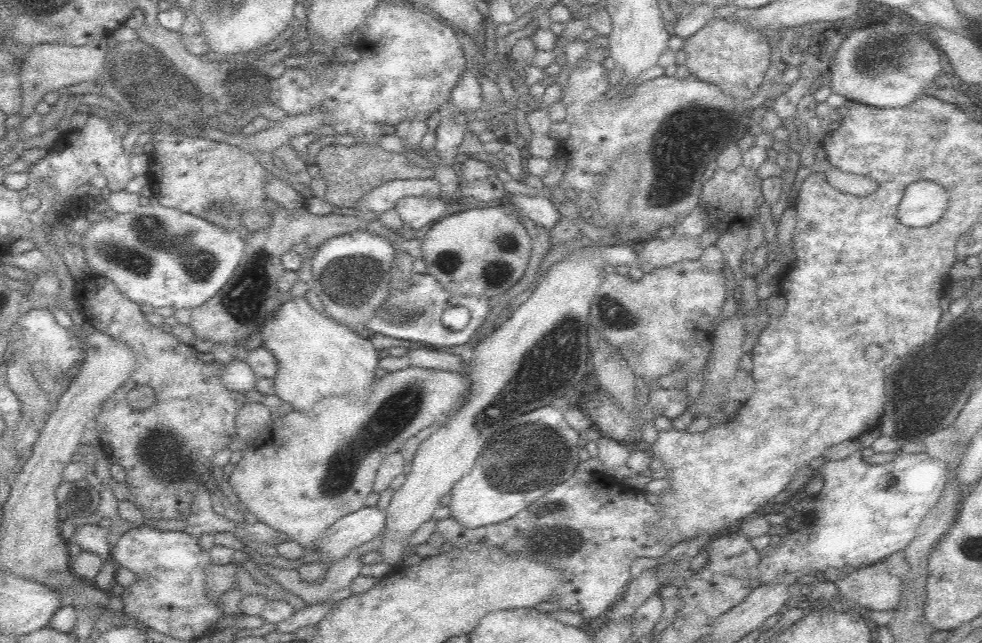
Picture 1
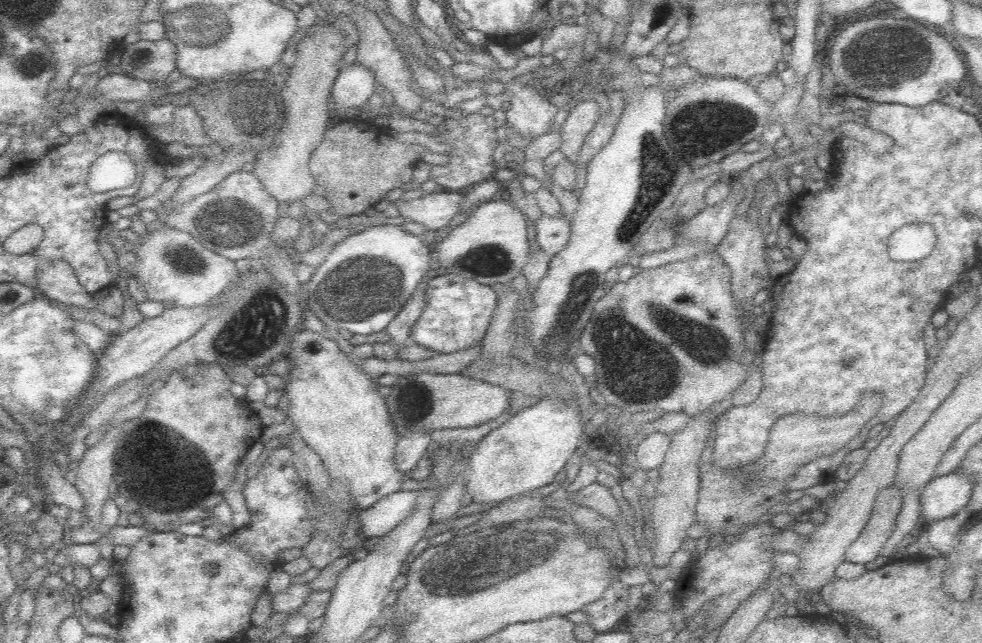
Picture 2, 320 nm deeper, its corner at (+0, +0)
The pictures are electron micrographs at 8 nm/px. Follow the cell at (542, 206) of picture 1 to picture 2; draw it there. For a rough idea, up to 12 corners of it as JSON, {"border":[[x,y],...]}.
{"border":[[542,215],[535,222],[540,251],[553,257],[568,242],[571,221]]}

